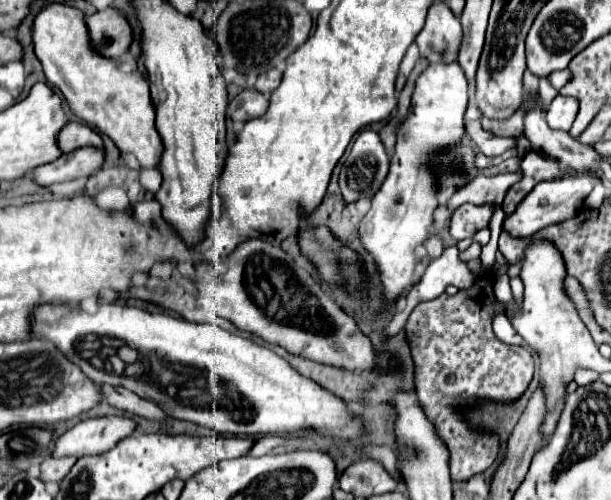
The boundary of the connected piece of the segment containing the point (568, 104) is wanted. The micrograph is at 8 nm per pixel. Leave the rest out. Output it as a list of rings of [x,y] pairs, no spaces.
[[[557,95],[553,99],[553,103],[547,109],[547,123],[551,129],[561,129],[561,131],[569,131],[573,125],[573,119],[579,111],[577,99],[575,97],[565,97],[565,95]]]

